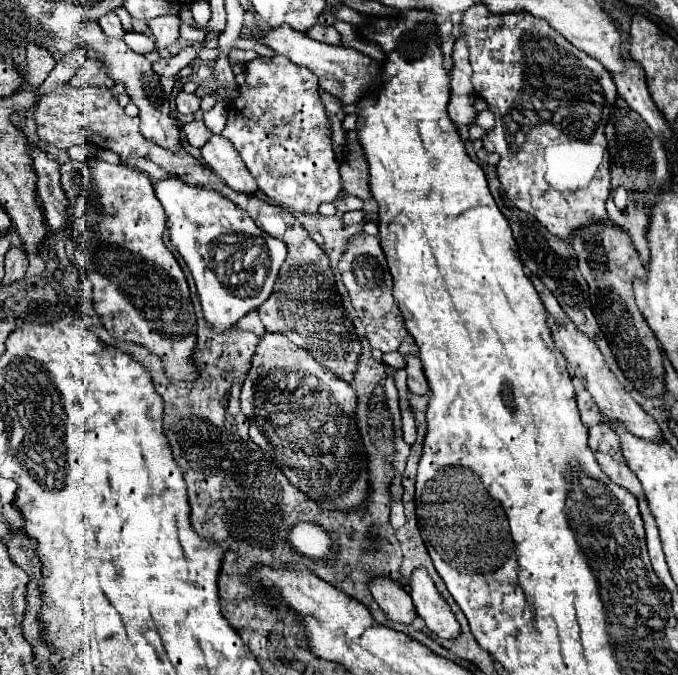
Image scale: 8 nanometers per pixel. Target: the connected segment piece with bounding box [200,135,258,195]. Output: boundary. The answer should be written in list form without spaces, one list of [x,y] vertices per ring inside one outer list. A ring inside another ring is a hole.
[[[212,135],[206,145],[200,149],[204,163],[234,191],[252,195],[258,191],[254,177],[248,173],[246,165],[238,157],[238,151],[230,147],[230,141],[226,141],[222,135]]]

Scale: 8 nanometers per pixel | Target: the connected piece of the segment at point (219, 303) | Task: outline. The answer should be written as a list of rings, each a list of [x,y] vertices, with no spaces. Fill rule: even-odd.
[[[166,177],[162,181],[156,181],[154,191],[168,217],[170,241],[176,247],[176,251],[182,255],[184,263],[188,265],[196,281],[204,319],[210,321],[216,331],[224,331],[232,327],[236,321],[240,321],[244,315],[248,315],[250,311],[256,311],[272,295],[274,283],[278,279],[278,271],[286,261],[286,243],[278,241],[276,237],[270,237],[268,233],[264,237],[262,229],[258,229],[254,219],[238,205],[234,205],[230,199],[222,197],[218,191],[184,185],[184,181],[178,181],[178,177]]]

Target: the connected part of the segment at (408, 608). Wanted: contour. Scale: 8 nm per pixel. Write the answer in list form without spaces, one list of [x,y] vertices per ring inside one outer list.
[[[374,579],[372,585],[370,585],[370,591],[372,591],[372,597],[376,599],[376,603],[380,605],[380,609],[384,611],[384,615],[390,621],[410,625],[418,617],[414,605],[412,605],[412,597],[396,581]]]

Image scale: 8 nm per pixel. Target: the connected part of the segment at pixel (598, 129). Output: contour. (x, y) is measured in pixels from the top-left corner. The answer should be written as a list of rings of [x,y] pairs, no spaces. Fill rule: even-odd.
[[[478,3],[474,7],[470,7],[466,11],[466,17],[462,21],[462,33],[468,37],[468,45],[470,45],[470,65],[474,69],[474,75],[472,75],[472,85],[474,85],[474,91],[488,103],[488,109],[496,115],[496,123],[490,131],[486,131],[484,135],[484,149],[490,151],[490,153],[498,153],[500,155],[500,161],[496,165],[496,173],[498,173],[498,179],[504,187],[504,191],[508,193],[508,197],[512,199],[512,203],[534,215],[538,221],[542,221],[542,225],[558,235],[560,239],[568,237],[574,229],[590,223],[590,221],[604,221],[606,219],[606,209],[604,209],[604,203],[610,195],[610,173],[608,169],[600,169],[602,165],[602,159],[606,155],[606,137],[604,137],[604,127],[608,123],[608,115],[610,115],[610,109],[616,101],[616,91],[614,91],[614,81],[612,81],[612,75],[594,59],[594,57],[588,57],[584,51],[576,49],[570,41],[566,41],[556,29],[552,29],[544,19],[540,17],[532,17],[530,13],[490,13],[486,9],[486,5]]]

